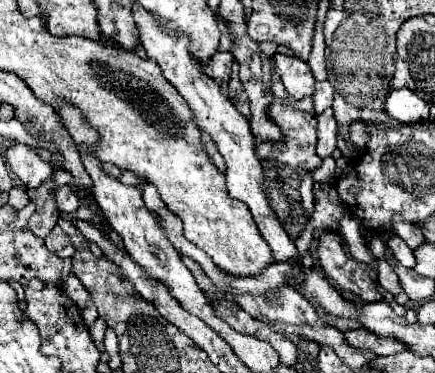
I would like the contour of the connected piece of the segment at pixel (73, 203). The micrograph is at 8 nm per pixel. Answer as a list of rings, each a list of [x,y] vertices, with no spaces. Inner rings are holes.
[[[67,185],[55,189],[55,201],[57,201],[57,209],[63,213],[73,213],[79,207],[77,195]]]

